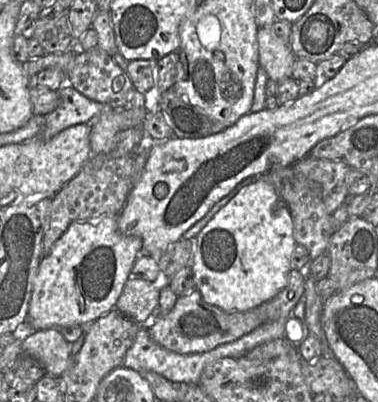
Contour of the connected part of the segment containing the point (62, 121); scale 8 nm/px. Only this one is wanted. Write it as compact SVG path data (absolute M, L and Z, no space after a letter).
M67 80L57 92L59 103L55 110L45 116L45 125L39 135L46 139L70 126L88 123L104 107L111 107L89 99L71 86Z

